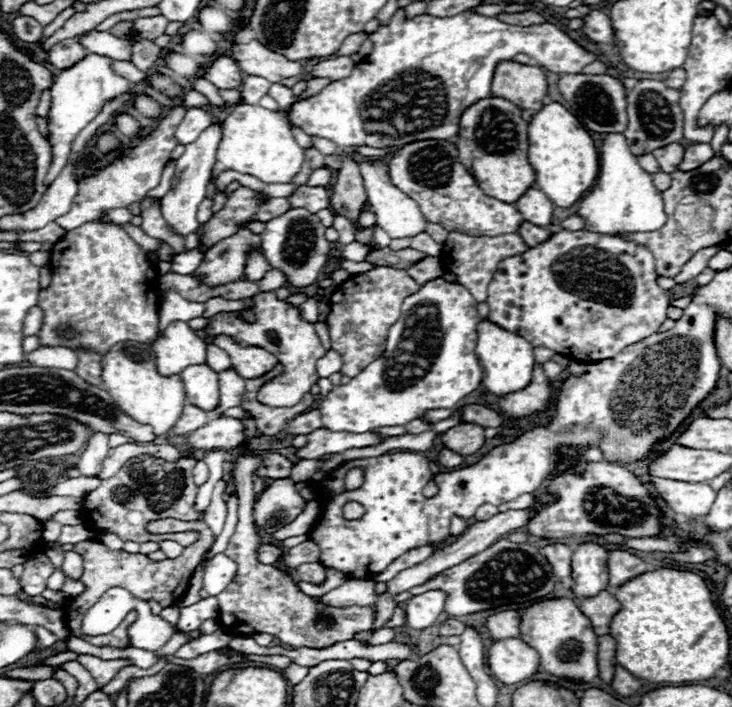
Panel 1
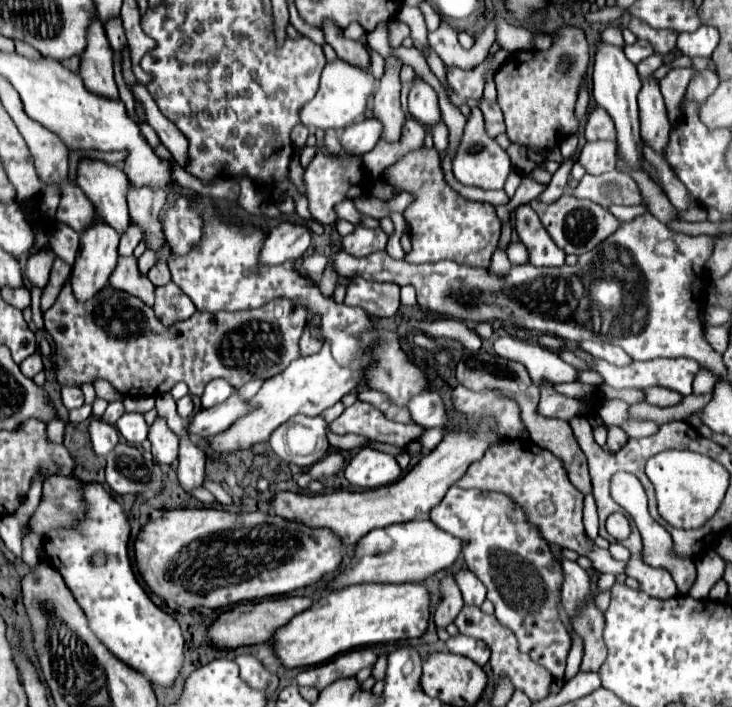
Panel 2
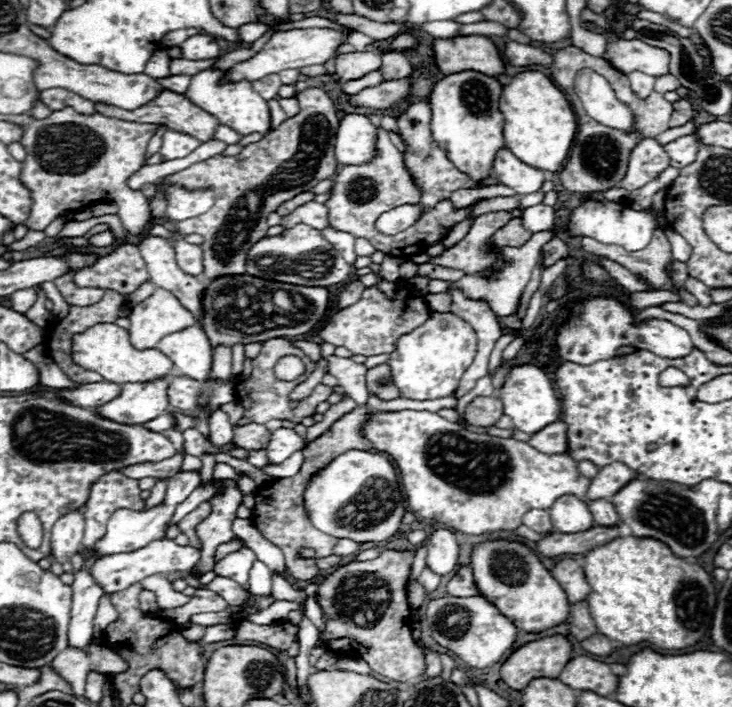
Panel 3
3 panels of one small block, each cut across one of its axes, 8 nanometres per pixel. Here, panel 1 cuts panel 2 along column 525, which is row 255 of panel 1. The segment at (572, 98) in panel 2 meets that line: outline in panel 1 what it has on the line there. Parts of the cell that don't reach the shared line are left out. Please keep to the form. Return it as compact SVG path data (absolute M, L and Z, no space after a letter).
M98 222L82 224L52 246L48 266L52 270L52 282L46 290L40 290L38 300L38 306L44 312L42 328L36 334L40 338L40 346L64 346L70 350L86 348L104 356L118 342L154 342L158 334L158 274L148 262L146 252L120 226L104 226Z

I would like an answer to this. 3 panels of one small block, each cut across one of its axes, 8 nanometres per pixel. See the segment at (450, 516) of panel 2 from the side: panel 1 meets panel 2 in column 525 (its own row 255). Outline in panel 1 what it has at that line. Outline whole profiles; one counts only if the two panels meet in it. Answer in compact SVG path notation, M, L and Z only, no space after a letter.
M558 230L554 232L546 242L538 244L538 246L532 246L528 248L524 254L518 254L518 256L510 256L506 260L502 260L498 264L498 270L496 270L496 276L492 278L490 286L488 286L488 306L490 306L490 314L488 307L488 318L494 322L494 324L500 324L502 328L510 330L510 332L516 332L520 336L524 336L532 346L544 346L548 350L554 350L554 352L560 352L560 354L566 354L570 358L576 358L576 360L582 360L582 362L598 362L598 360L606 360L606 358L612 358L616 356L618 352L622 352L626 346L630 344L636 344L648 336L652 336L658 326L666 320L666 310L670 306L670 298L666 296L666 292L662 288L656 286L656 270L654 270L654 256L644 248L644 246L638 246L638 244L632 244L632 242L624 242L620 238L614 238L614 236L600 236L596 232L586 232L586 230L578 230L578 232L570 232L570 230Z

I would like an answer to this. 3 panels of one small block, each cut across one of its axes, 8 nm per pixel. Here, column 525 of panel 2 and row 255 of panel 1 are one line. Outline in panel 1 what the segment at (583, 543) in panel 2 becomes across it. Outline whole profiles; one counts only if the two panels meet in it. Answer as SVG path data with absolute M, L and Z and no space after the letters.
M450 232L446 242L450 244L448 252L450 252L450 258L452 258L452 262L448 262L448 264L454 264L454 268L446 268L446 270L454 272L458 276L458 282L464 288L468 288L468 292L478 302L486 302L486 296L488 296L486 290L488 290L488 284L490 284L492 276L496 274L498 262L508 258L508 256L522 254L524 250L528 250L528 246L524 244L524 240L520 240L518 234L512 234L512 236L466 236L462 232Z

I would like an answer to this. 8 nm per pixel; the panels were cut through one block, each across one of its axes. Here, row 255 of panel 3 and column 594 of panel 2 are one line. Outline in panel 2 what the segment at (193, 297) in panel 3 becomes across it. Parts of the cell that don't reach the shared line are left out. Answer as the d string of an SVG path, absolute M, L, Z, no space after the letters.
M596 140L586 142L580 150L578 162L586 168L588 174L604 174L616 168L616 142L614 140Z

